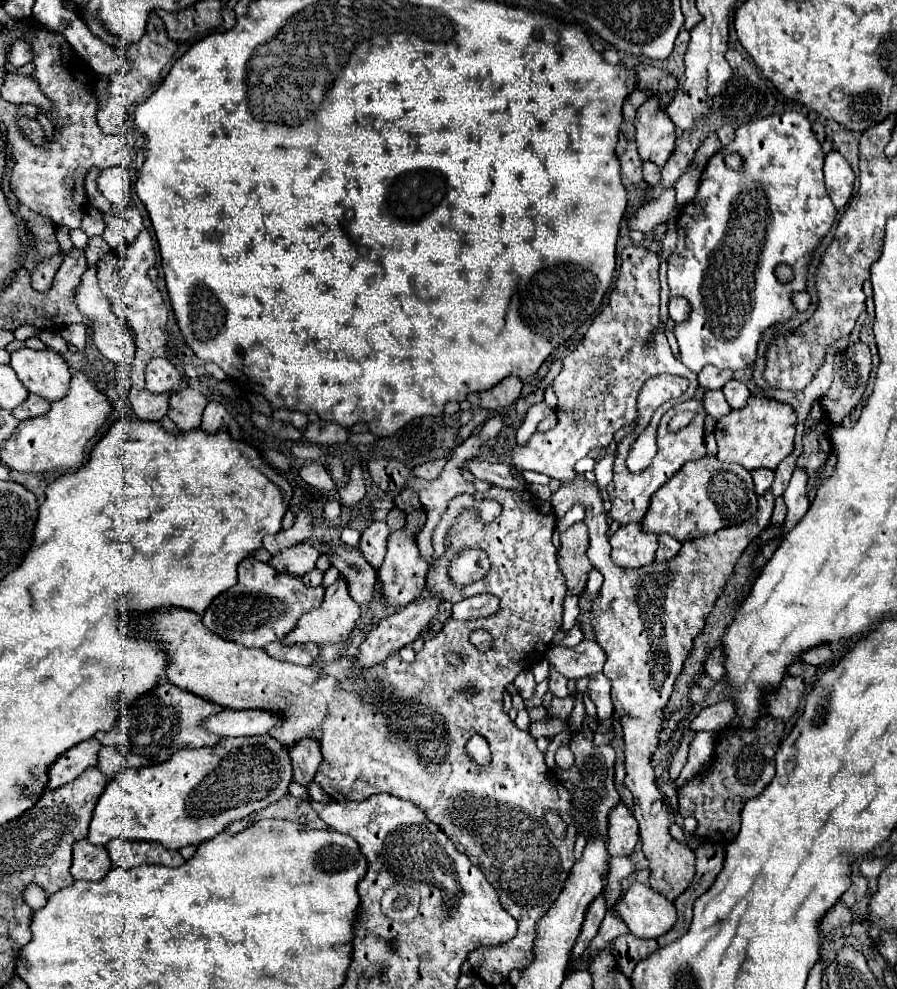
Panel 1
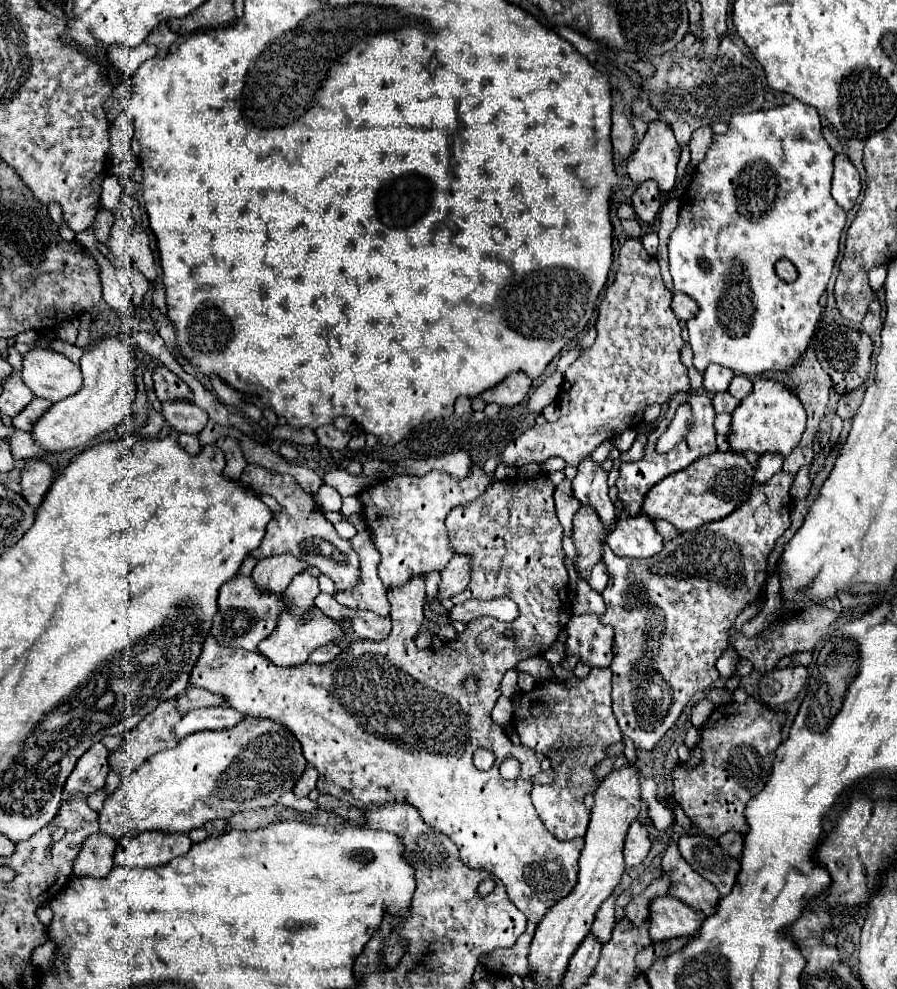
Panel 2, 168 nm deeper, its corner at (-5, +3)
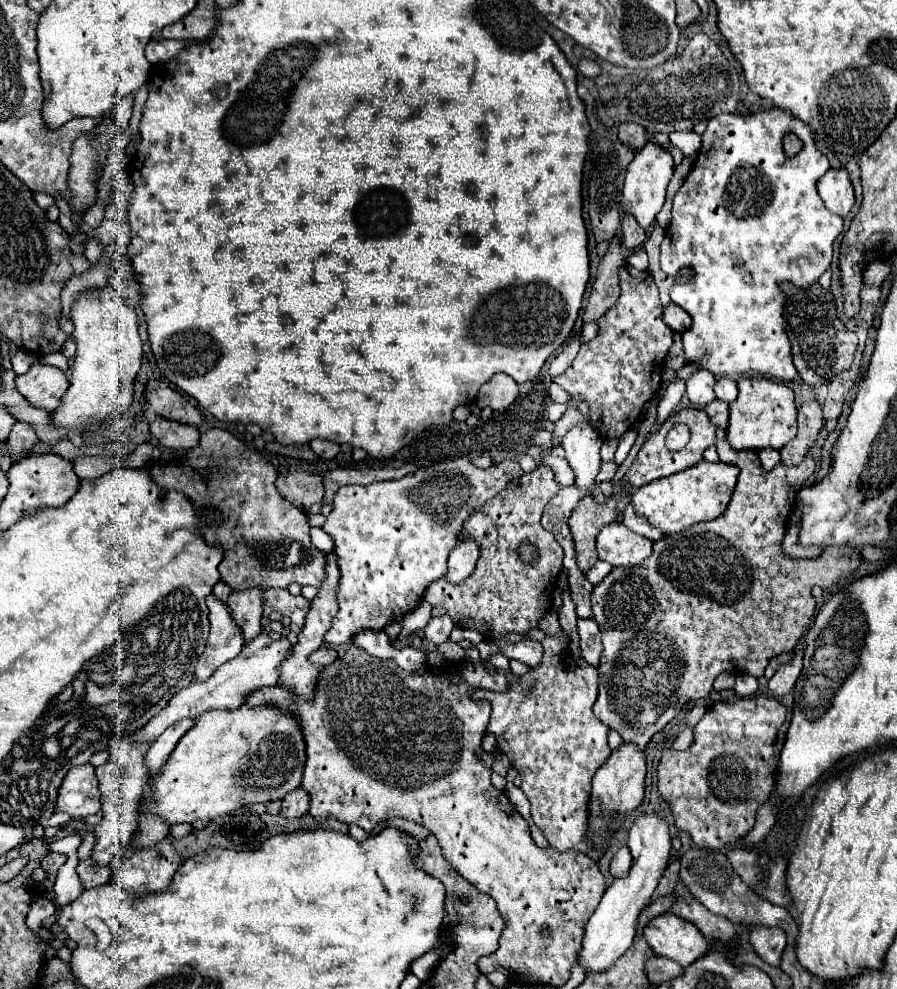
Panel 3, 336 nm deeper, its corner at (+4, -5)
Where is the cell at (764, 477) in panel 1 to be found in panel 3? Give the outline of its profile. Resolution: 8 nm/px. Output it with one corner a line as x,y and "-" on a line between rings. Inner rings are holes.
764,449
764,453
758,453
760,455
760,461
762,461
762,467
766,471
774,469
778,463
780,463
780,451
778,449

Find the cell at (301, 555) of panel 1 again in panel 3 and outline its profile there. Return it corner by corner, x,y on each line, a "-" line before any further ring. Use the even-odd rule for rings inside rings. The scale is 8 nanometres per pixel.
248,589
248,591
234,591
228,597
228,609
236,625
240,625
244,633
244,641
252,641
258,637
262,627
262,589

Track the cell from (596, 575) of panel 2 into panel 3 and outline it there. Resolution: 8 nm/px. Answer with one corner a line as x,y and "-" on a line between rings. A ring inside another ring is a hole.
596,561
594,565
592,565
592,569
586,573
586,579
592,583
592,585
598,585
608,573
612,571
612,565
608,565
606,561

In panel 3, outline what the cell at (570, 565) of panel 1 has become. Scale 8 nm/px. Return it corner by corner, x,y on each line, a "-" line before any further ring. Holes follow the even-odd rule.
584,497
572,511
568,525
574,535
576,561
582,571
588,571
596,563
598,559
596,547
594,547
596,535
604,525
612,523
616,517
618,517
618,503
612,497
606,499
604,505
596,505
592,497

